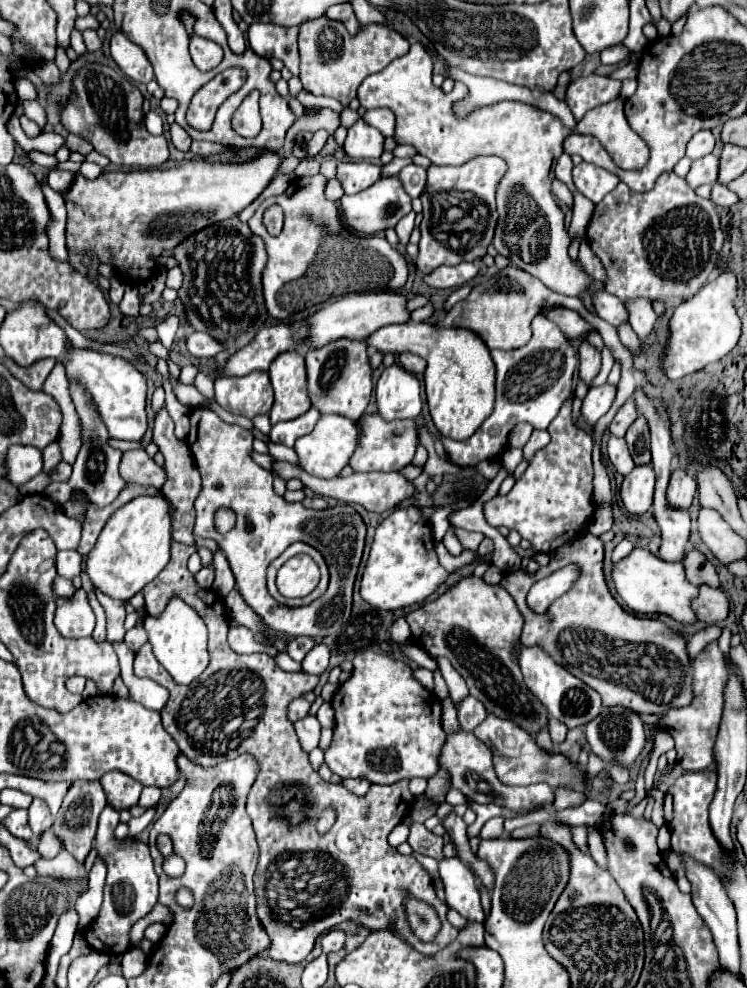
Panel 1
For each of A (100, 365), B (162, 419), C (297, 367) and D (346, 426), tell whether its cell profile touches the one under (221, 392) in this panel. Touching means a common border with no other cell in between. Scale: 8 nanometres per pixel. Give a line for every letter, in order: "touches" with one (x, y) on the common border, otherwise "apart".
A: apart
B: apart
C: touches (272, 391)
D: apart

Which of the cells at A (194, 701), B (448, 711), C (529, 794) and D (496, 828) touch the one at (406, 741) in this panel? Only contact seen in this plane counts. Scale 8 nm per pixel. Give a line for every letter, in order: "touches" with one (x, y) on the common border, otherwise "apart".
A: touches (391, 782)
B: touches (441, 718)
C: touches (439, 753)
D: apart

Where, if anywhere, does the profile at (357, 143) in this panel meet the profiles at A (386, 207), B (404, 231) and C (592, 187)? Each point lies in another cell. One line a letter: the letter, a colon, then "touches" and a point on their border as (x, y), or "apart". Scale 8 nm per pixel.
A: apart
B: apart
C: apart

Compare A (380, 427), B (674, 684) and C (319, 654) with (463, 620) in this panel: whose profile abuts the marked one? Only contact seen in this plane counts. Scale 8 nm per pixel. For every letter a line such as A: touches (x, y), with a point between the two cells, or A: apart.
A: apart
B: touches (518, 610)
C: apart

